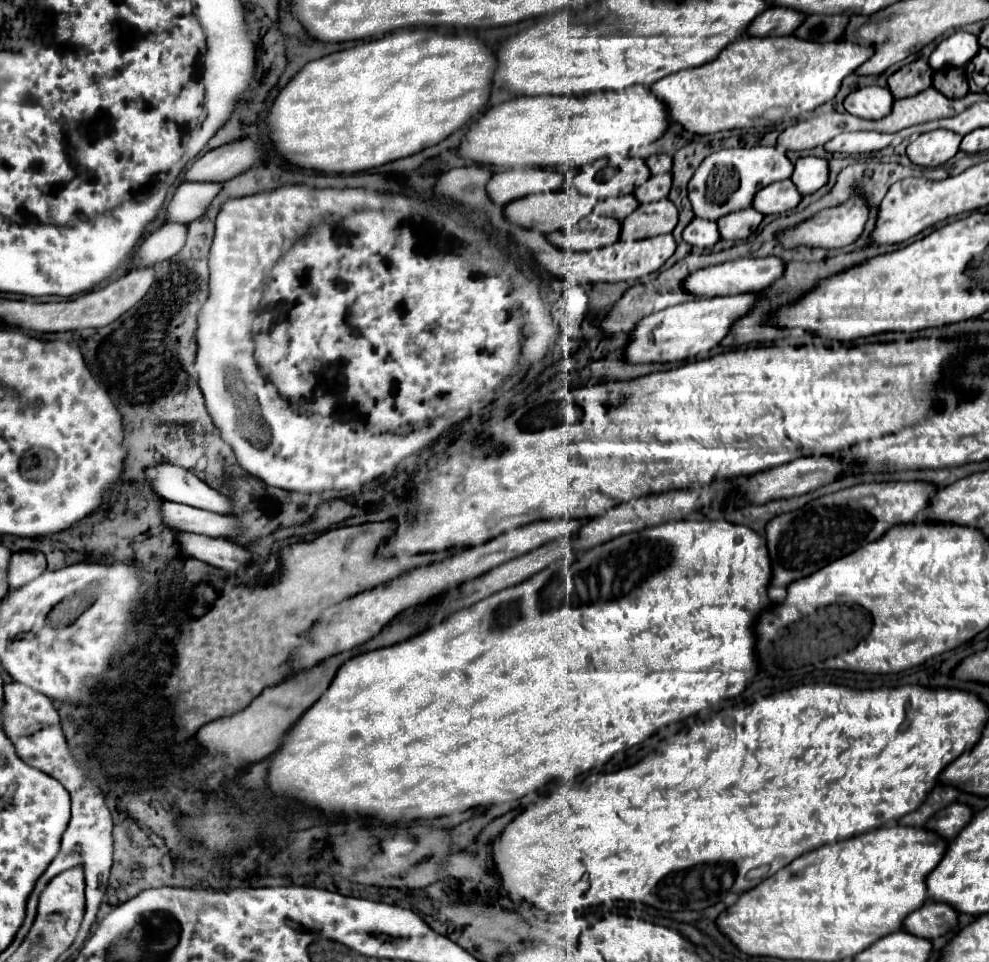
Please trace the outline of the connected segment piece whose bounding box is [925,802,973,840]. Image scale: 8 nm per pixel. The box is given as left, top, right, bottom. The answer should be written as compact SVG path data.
M957 802L939 810L925 824L925 828L941 832L941 836L945 836L947 840L953 840L953 836L957 836L957 832L961 832L961 828L965 828L965 824L969 824L971 820L973 820L973 808Z

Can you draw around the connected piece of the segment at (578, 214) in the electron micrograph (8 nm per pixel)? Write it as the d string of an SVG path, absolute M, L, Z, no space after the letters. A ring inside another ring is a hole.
M561 190L561 192L545 192L545 194L529 194L523 198L517 198L505 206L505 216L529 230L539 230L539 232L553 232L557 228L567 228L575 226L583 216L587 216L593 210L595 200L589 196L583 196L575 190ZM543 196L543 200L541 200Z

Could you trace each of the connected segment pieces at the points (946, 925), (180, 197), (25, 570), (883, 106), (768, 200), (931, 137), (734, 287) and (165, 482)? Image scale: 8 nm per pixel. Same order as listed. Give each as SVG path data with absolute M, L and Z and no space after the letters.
M923 904L917 912L909 914L903 922L903 930L923 936L939 938L953 932L959 926L959 912L949 904Z
M181 182L167 208L169 222L189 224L205 214L211 200L221 192L221 182Z
M15 552L9 564L9 586L21 588L47 570L47 560L41 552Z
M865 86L855 92L851 92L845 100L843 106L849 114L865 118L865 120L879 120L885 118L891 108L893 108L893 94L889 88L881 86Z
M783 180L759 190L753 200L753 208L761 214L785 214L797 208L801 198L803 194L797 192L795 184L791 180Z
M949 130L921 134L907 146L907 156L917 166L941 166L959 152L961 136Z
M765 256L765 258L741 258L717 266L703 268L701 272L691 274L685 280L685 288L695 296L731 296L741 292L759 292L761 288L769 288L775 280L785 274L785 262L779 256Z
M161 464L151 470L151 484L153 490L169 502L181 502L217 514L233 514L233 504L227 496L205 486L205 482L185 468Z

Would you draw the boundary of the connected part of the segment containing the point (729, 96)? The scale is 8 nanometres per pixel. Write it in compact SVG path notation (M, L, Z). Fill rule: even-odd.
M793 34L767 38L743 36L741 40L729 44L717 56L717 60L699 68L689 68L685 72L665 76L657 80L651 90L667 104L671 118L683 124L683 128L687 128L689 132L713 134L733 128L757 128L765 126L765 114L769 110L777 110L779 122L795 121L799 114L813 112L817 106L833 100L835 94L841 90L843 80L853 74L865 60L869 60L869 56L873 56L873 46L845 42L843 38L827 44L815 44L813 40L801 40Z

